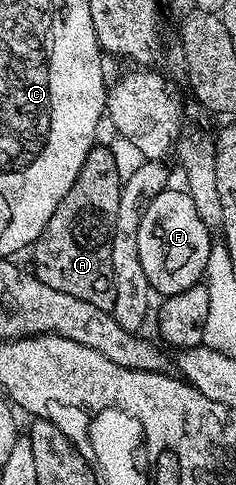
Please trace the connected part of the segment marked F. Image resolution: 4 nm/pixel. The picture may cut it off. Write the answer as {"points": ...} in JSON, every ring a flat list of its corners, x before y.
{"points":[[175,187,161,191,145,207,138,227,138,259,153,290,169,297,197,284,204,276,213,240,213,234,198,219,198,207,194,207,194,199,187,191]]}

